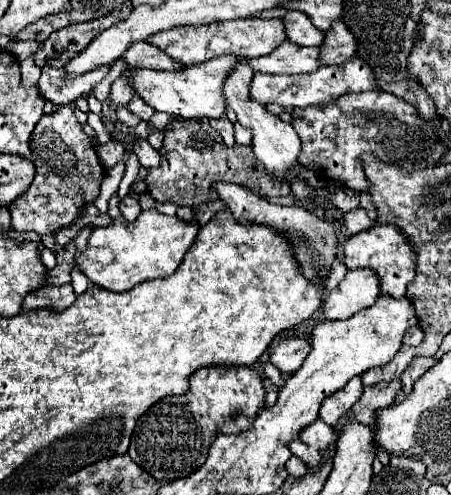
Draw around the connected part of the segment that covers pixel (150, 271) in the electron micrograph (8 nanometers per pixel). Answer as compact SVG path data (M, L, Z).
M147 209L139 213L137 221L125 221L121 217L111 219L107 227L95 227L91 237L87 239L87 249L77 253L75 263L93 285L123 293L147 279L167 277L175 273L179 263L183 261L183 255L193 245L197 231L199 227L193 223L163 215L157 209Z

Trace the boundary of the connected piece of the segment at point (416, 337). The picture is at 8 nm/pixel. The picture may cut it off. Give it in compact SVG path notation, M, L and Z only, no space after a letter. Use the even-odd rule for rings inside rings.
M415 325L415 327L411 327L411 329L407 329L407 333L405 333L405 337L403 337L403 343L405 345L419 345L423 341L423 329L419 329L419 325Z

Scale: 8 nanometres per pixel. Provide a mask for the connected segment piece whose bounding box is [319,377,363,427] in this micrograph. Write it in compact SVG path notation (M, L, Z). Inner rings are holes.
M353 377L339 393L333 393L327 399L323 399L319 419L333 427L345 415L345 411L351 409L351 405L355 405L355 401L359 401L361 393L363 393L361 377Z

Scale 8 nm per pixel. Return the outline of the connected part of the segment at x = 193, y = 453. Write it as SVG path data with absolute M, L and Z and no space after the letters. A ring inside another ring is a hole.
M203 367L189 377L187 393L165 397L145 411L133 431L129 457L155 479L179 479L191 475L207 459L207 449L215 435L245 431L251 419L265 407L261 375L249 367ZM243 411L237 419L231 413Z

